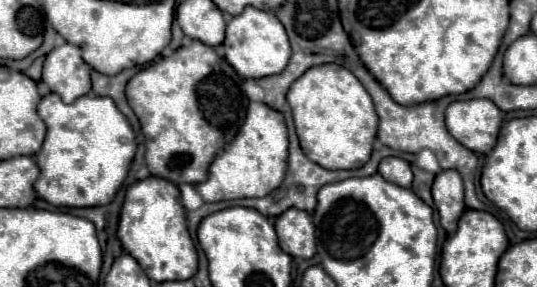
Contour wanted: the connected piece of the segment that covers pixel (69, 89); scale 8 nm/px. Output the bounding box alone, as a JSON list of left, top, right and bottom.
[43,43,91,103]

